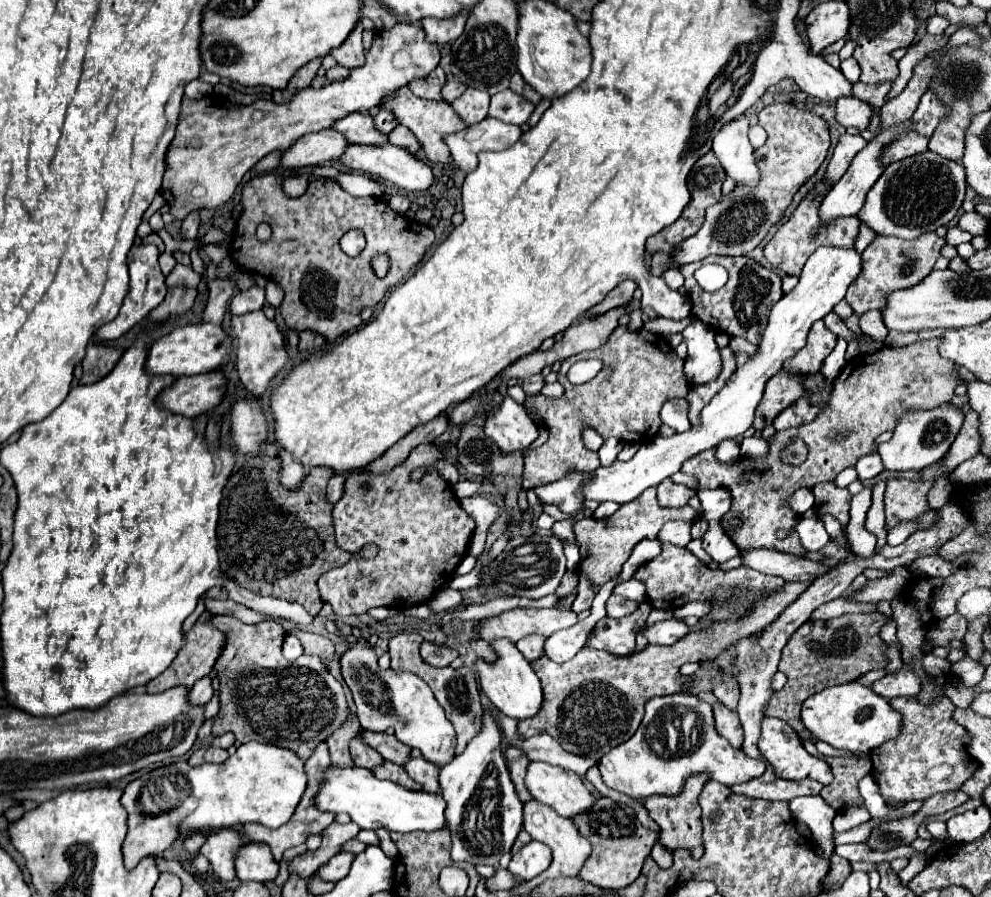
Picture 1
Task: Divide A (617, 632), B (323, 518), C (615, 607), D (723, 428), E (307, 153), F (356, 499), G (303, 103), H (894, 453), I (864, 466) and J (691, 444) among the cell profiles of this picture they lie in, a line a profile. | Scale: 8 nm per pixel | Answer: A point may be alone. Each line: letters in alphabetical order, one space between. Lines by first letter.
A
B
C
D J
E
F
G
H
I

